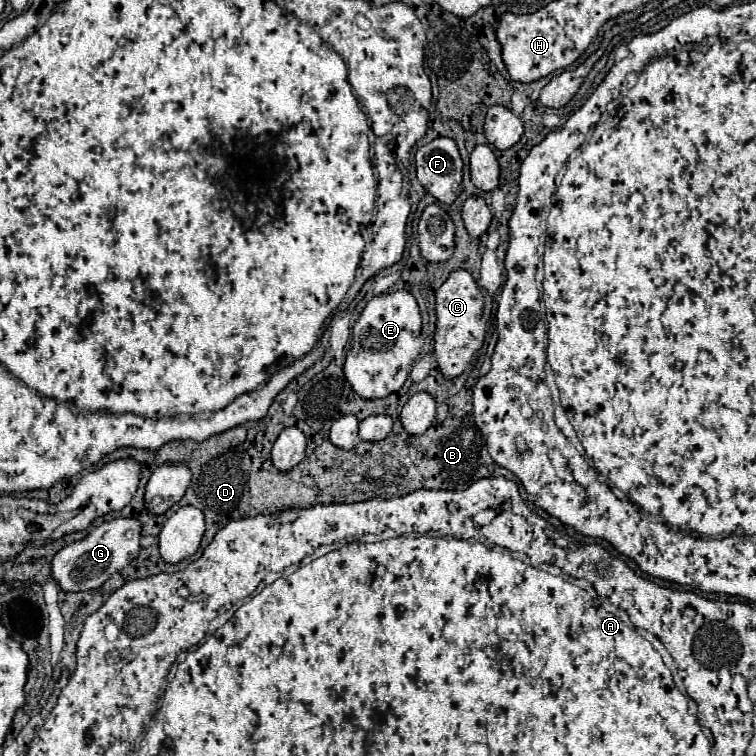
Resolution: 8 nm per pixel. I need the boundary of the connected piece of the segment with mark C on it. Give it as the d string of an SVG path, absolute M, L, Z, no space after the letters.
M455 270L435 292L437 300L437 330L435 358L445 378L457 378L469 366L473 354L483 346L487 321L483 318L483 294L467 270Z

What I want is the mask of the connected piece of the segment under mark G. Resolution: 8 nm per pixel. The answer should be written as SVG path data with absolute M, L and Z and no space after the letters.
M115 518L91 530L83 540L61 548L51 562L51 576L63 592L83 592L99 588L111 574L123 570L139 556L141 524L135 518Z

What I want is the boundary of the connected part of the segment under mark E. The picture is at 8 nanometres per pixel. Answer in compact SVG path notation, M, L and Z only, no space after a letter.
M399 290L393 294L375 296L367 302L359 320L353 326L351 350L345 358L345 378L351 388L367 400L387 398L397 392L407 380L415 358L421 352L421 314L417 300L407 292Z

